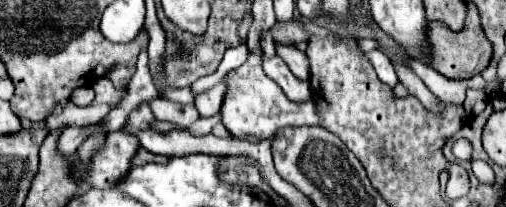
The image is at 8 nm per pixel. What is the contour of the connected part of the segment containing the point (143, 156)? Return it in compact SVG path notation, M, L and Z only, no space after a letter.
M140 148L140 150L136 152L136 156L134 156L132 164L134 164L134 166L140 166L140 164L148 164L148 162L166 162L166 160L168 160L166 156L160 156L160 154L152 154L152 152L148 152L148 150Z

